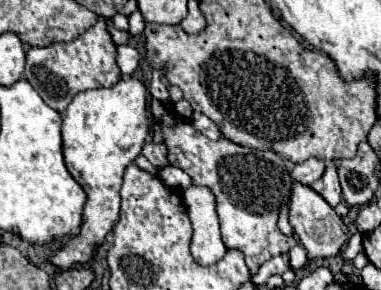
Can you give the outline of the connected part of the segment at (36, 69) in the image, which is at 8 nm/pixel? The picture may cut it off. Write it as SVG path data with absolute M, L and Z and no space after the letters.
M99 16L97 24L91 26L85 34L71 42L55 42L49 46L29 46L27 50L27 66L25 80L39 92L47 106L57 112L65 112L71 98L89 88L109 88L121 78L121 70L117 68L117 46L107 32L111 20Z

